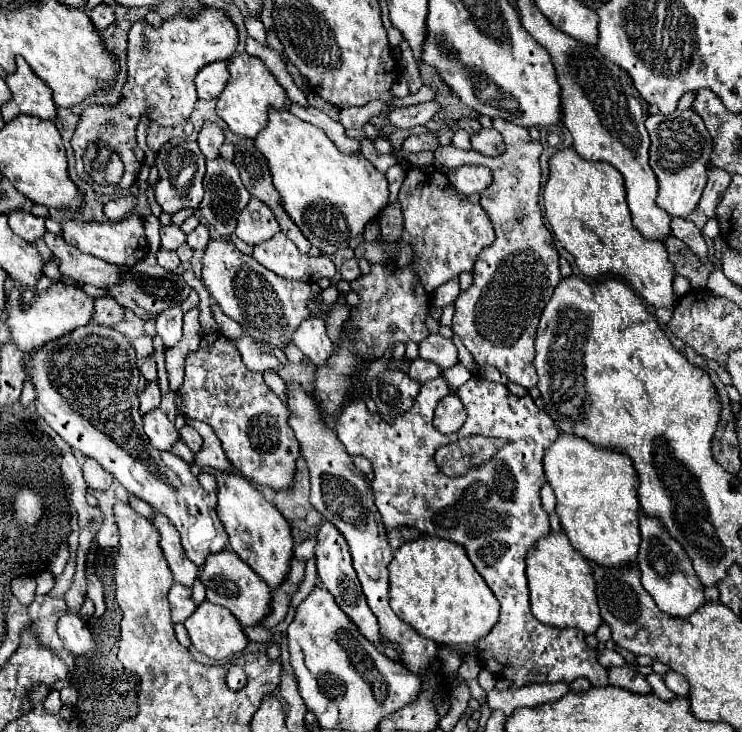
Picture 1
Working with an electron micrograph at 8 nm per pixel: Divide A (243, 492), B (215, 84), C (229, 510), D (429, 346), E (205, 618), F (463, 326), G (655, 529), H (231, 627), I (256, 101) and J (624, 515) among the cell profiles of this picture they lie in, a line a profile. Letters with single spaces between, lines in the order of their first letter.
A C
B
D
E H
F
G
I
J

